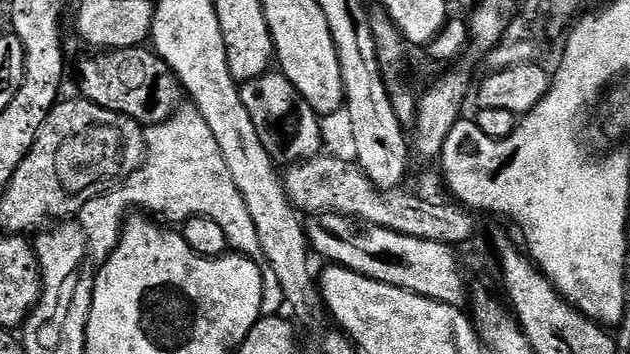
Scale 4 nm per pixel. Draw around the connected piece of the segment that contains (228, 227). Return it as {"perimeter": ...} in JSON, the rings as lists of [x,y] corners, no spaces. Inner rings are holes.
{"perimeter":[[[184,105],[176,110],[169,120],[146,127],[142,166],[138,166],[125,181],[120,182],[108,194],[102,194],[94,202],[85,204],[87,214],[77,215],[78,225],[82,226],[87,234],[90,257],[96,263],[106,262],[107,257],[113,253],[119,243],[125,215],[131,212],[126,210],[131,210],[134,206],[140,206],[143,209],[140,211],[160,219],[176,218],[176,223],[179,224],[193,216],[209,216],[209,220],[217,220],[217,224],[221,224],[225,232],[228,247],[253,260],[253,264],[257,264],[261,272],[261,315],[275,316],[282,311],[279,309],[284,309],[281,280],[277,280],[269,260],[265,260],[265,252],[261,252],[261,240],[257,240],[257,227],[253,225],[253,216],[249,216],[249,208],[245,208],[245,196],[237,192],[237,184],[233,184],[233,176],[229,176],[229,164],[225,164],[225,156],[221,156],[221,148],[209,132],[205,116],[201,116],[201,112],[196,110],[194,105]],[[203,154],[207,154],[207,175],[202,182],[201,179],[194,178],[194,174],[195,170],[203,166]]]}

